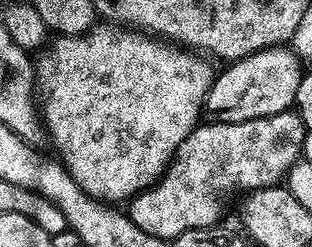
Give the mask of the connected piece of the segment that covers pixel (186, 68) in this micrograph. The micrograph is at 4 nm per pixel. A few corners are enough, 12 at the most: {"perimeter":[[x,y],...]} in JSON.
{"perimeter":[[126,27],[59,37],[45,125],[126,202],[200,124],[202,56]]}

